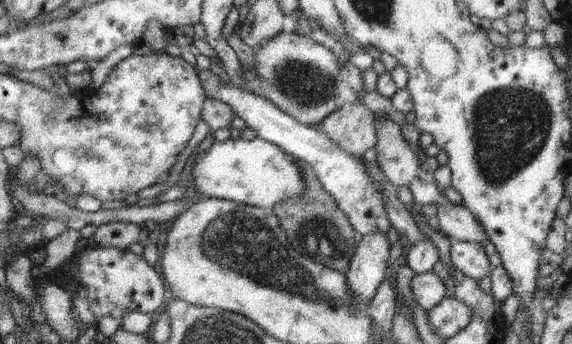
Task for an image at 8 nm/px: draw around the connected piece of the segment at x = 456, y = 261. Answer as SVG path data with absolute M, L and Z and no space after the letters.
M454 241L451 246L451 264L477 281L491 274L491 265L485 249L473 242Z

